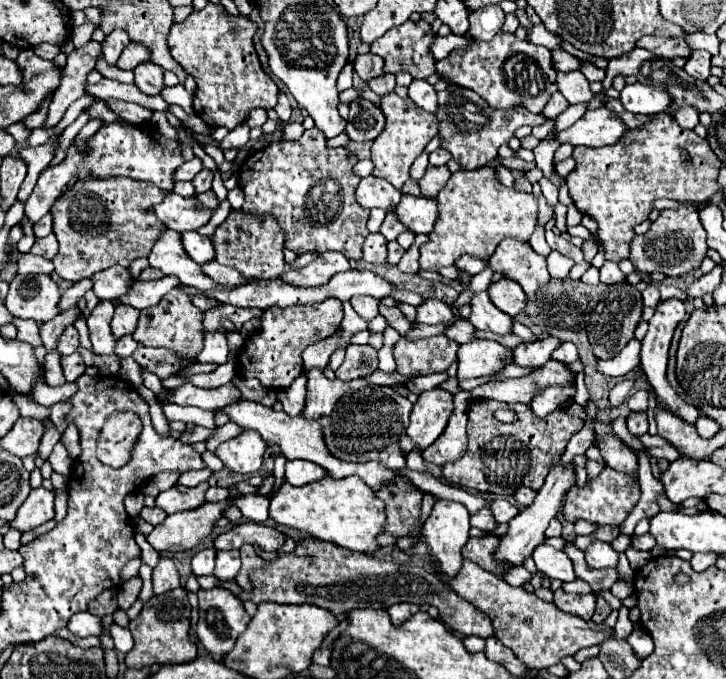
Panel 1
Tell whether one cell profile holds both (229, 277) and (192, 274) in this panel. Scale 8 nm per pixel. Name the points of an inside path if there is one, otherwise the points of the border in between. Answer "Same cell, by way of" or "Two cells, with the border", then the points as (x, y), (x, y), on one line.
Two cells, with the border (201, 265), (202, 270), (211, 279), (213, 279), (214, 282), (217, 282), (219, 285), (227, 286), (228, 288)

